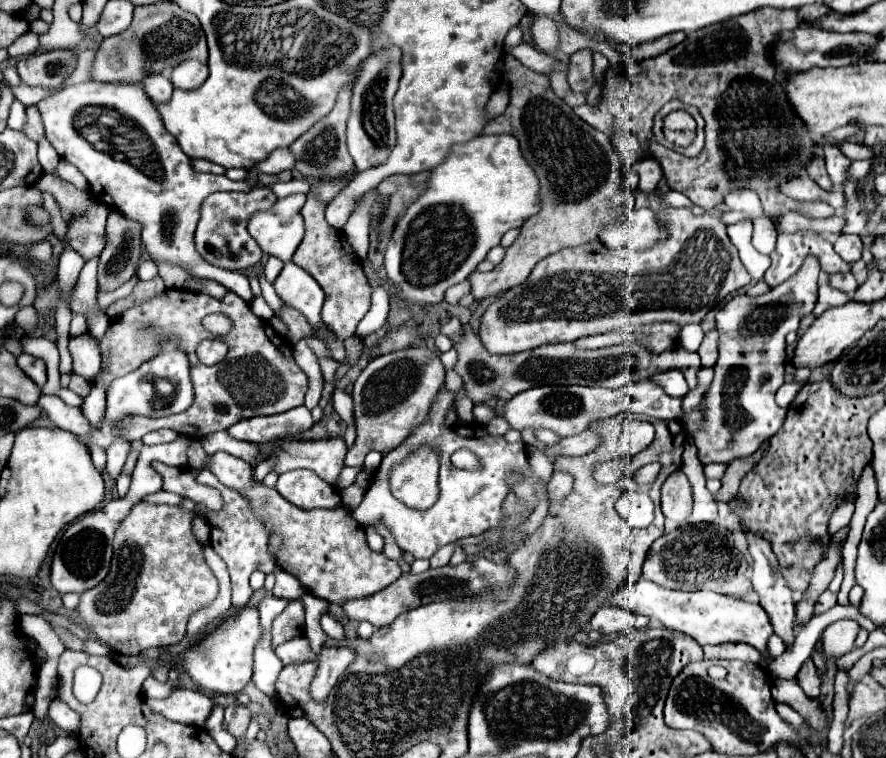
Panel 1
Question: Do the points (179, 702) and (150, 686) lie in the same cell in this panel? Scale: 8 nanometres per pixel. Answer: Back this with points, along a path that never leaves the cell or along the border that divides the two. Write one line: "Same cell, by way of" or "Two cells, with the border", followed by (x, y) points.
Two cells, with the border (146, 698), (167, 699), (168, 697), (172, 696), (172, 693), (178, 687)

